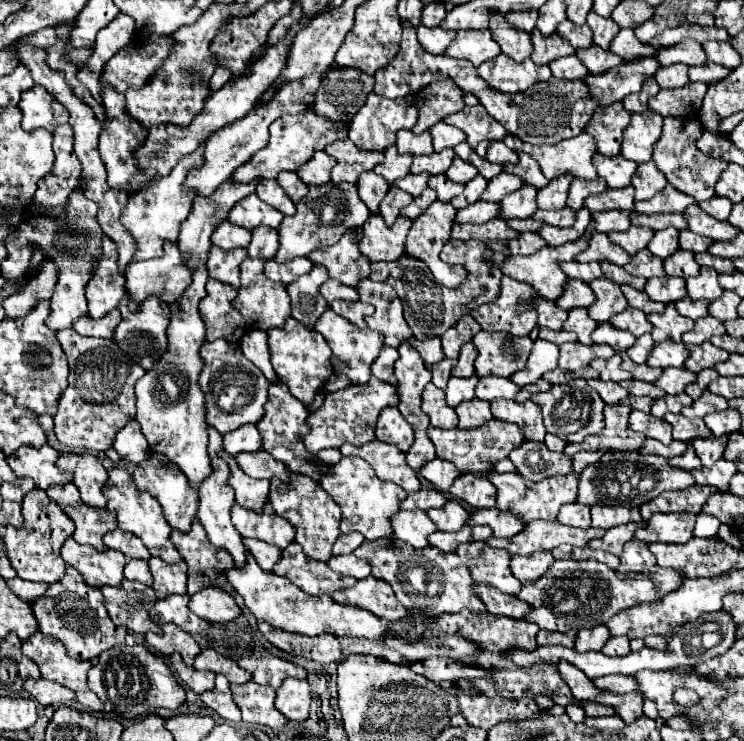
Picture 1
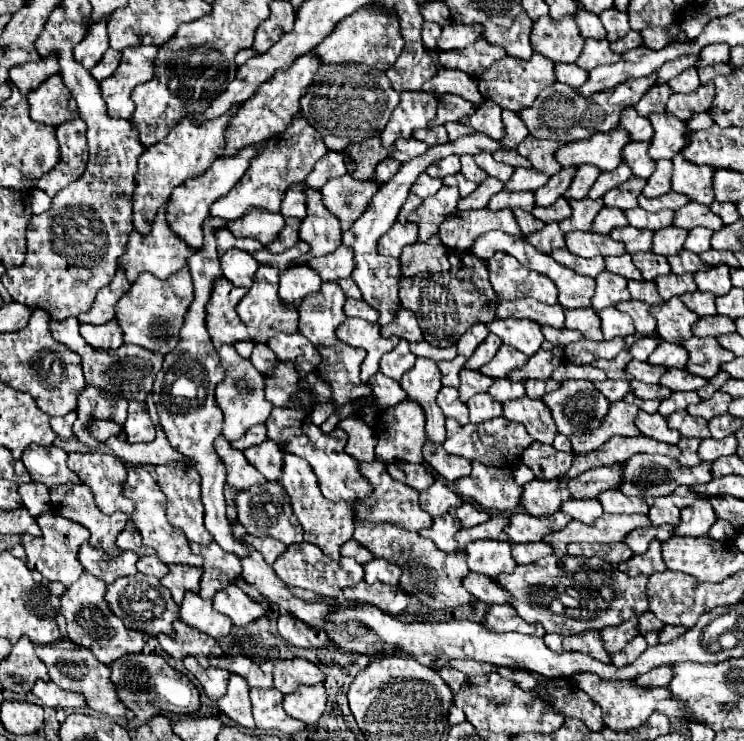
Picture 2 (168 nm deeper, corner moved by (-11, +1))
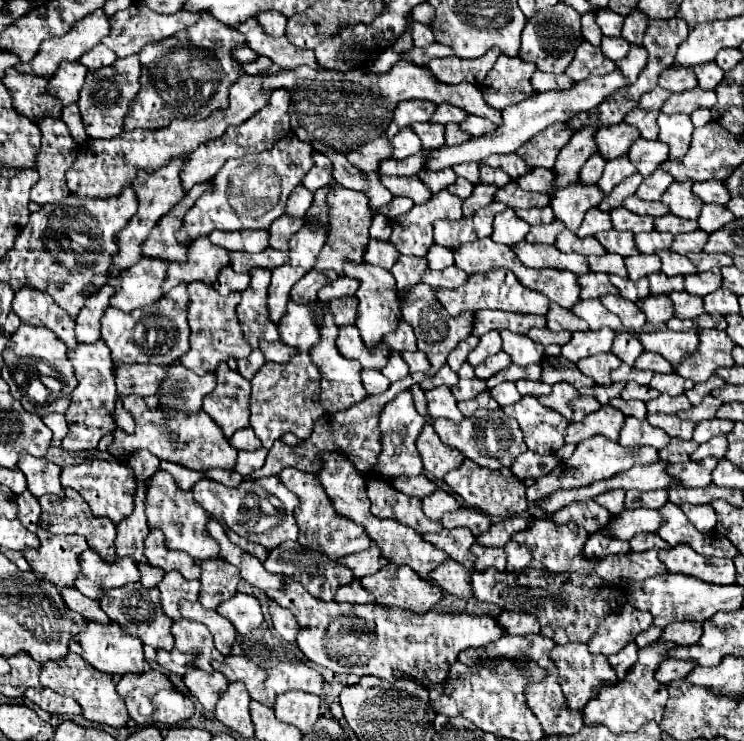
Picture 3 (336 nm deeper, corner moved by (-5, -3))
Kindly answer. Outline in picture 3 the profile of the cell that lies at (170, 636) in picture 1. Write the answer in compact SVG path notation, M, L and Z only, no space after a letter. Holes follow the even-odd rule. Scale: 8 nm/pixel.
M187 618L175 620L173 626L177 626L177 630L171 630L175 636L175 648L169 652L157 650L159 666L177 676L185 676L189 666L213 672L211 660L219 660L221 652L215 648L211 632L203 624Z

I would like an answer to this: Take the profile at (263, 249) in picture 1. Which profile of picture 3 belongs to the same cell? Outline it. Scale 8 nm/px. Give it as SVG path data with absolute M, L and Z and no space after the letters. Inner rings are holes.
M283 214L281 218L277 218L271 226L269 226L269 246L275 250L287 250L289 240L295 232L299 232L299 228L305 226L303 218L291 218L287 214Z

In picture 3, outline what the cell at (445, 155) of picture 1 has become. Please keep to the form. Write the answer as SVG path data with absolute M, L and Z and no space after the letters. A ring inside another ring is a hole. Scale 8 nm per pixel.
M443 168L443 170L437 170L437 172L433 172L433 170L421 170L419 178L431 188L433 194L437 194L437 192L445 190L447 186L451 186L457 176L455 176L455 172L451 168Z

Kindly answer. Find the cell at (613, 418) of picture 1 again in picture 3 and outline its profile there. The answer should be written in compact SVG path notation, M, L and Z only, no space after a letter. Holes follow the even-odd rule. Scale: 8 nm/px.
M601 406L597 412L585 416L581 422L575 422L567 428L567 444L579 444L591 436L605 436L613 442L619 440L619 432L623 426L625 416L621 414L621 410L613 408L613 406Z

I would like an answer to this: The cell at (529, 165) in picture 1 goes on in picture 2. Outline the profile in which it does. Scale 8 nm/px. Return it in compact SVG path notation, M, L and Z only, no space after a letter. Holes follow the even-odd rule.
M527 136L523 140L523 144L517 146L517 150L533 164L533 170L543 172L547 176L553 176L561 170L559 162L555 160L555 148L557 146L559 144L555 144L553 140L537 140L533 136Z

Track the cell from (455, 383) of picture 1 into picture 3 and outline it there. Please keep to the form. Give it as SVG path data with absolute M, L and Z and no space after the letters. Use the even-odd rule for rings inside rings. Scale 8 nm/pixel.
M465 362L459 372L459 382L451 388L453 390L453 396L457 400L469 400L469 398L475 398L479 392L485 390L485 382L479 380L475 374L473 374L473 366L469 362Z

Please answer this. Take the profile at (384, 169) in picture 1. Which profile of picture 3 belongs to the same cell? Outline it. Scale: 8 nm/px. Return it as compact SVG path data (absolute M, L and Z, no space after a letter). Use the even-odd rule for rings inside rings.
M403 128L393 140L391 140L391 146L393 146L393 158L395 160L403 160L407 158L409 154L415 154L419 152L423 146L421 146L421 140L417 138L417 134L411 130L411 128Z

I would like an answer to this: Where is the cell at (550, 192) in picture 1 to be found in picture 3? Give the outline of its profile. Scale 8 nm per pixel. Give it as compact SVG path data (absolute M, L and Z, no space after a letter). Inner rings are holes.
M595 152L595 154L585 162L585 166L581 168L579 178L581 178L585 184L595 184L595 182L601 178L603 166L605 166L605 158L603 158L599 152Z

